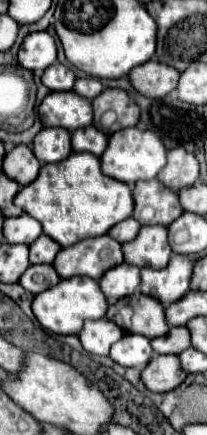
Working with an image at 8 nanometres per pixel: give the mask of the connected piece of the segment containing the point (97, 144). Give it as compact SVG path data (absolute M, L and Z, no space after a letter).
M94 125L72 133L72 149L74 151L88 151L88 153L100 157L106 147L108 147L108 137Z

